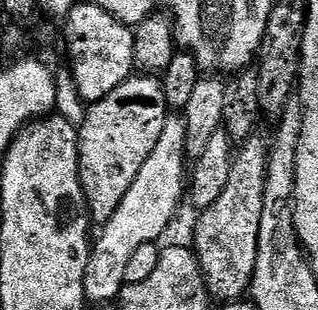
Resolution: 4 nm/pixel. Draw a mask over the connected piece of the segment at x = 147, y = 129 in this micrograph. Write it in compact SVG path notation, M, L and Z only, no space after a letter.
M132 74L113 94L105 94L101 102L86 111L87 117L78 125L79 177L86 211L96 225L102 226L117 214L121 200L133 186L133 178L145 166L145 158L153 154L161 130L165 130L169 109L163 81L151 74Z

